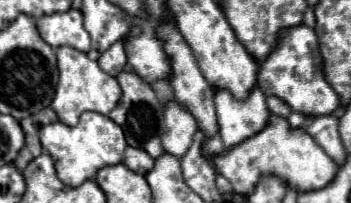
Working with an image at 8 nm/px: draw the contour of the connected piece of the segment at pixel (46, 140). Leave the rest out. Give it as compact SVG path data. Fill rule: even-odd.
M86 111L80 115L76 127L68 127L60 121L44 125L40 129L40 143L42 149L54 159L58 179L68 187L78 187L88 179L94 179L98 169L106 165L116 165L122 161L126 139L120 125L116 125L110 117Z

